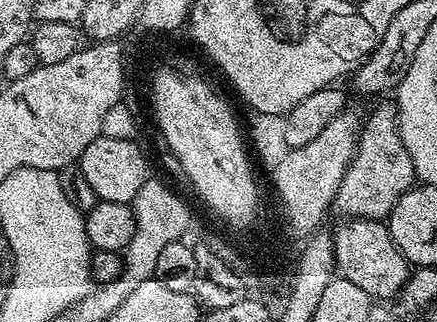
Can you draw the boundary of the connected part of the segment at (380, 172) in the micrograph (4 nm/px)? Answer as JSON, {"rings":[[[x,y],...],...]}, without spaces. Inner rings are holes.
{"rings":[[[378,105],[362,122],[362,131],[358,135],[358,146],[350,166],[346,169],[338,193],[334,196],[333,208],[339,209],[346,219],[363,221],[382,221],[389,218],[392,207],[414,188],[416,178],[412,159],[398,134],[398,114],[395,106]]]}

